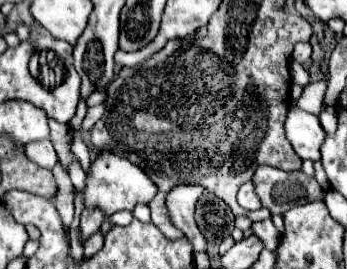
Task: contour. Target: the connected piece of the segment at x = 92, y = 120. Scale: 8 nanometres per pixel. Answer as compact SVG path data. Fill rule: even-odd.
M101 103L101 105L95 105L95 107L89 107L89 109L87 109L87 117L85 117L83 125L81 125L81 131L89 131L89 129L101 119L103 111L105 111L105 105L103 105L103 103Z

